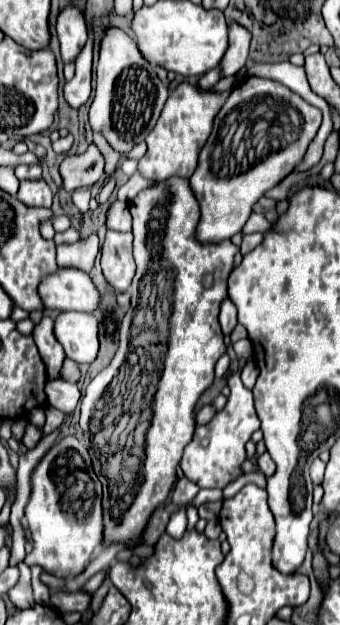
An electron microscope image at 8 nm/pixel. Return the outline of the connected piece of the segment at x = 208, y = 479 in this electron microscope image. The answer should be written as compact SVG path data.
M239 373L229 377L229 389L231 389L231 395L227 405L207 425L199 425L195 429L195 437L185 447L185 453L181 459L181 469L185 477L197 483L199 487L225 489L229 483L241 477L243 475L241 465L247 459L245 443L259 429L259 417L255 415L255 405L253 405L253 391L241 383Z

